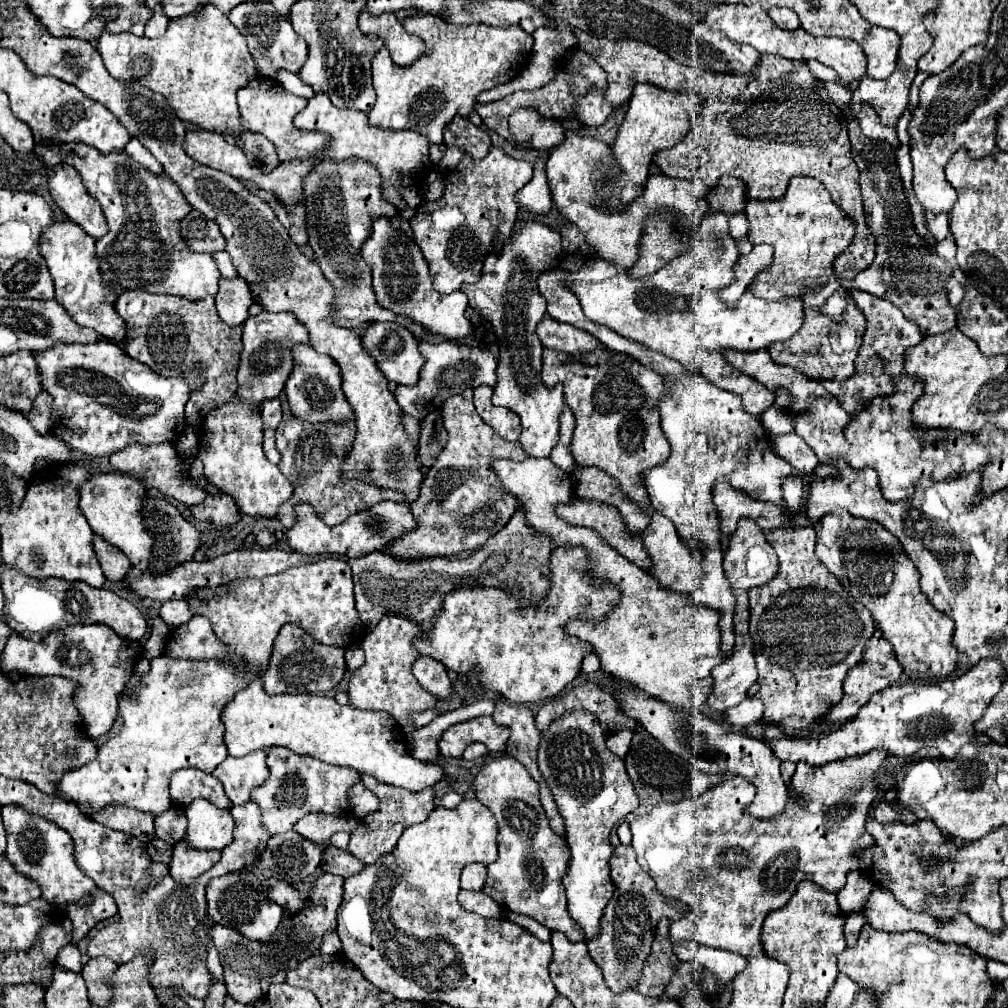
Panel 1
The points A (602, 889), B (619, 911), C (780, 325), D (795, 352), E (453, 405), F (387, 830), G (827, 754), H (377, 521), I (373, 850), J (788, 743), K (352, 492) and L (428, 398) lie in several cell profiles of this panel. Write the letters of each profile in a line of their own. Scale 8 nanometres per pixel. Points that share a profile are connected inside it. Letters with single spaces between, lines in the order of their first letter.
A
B
C
D
E
F I
G J
H
K
L

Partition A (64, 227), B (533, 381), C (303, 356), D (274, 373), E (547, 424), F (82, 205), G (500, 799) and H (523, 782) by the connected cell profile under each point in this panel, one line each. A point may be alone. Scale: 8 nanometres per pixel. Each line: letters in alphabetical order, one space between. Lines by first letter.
A
B E
C
D
F
G H

